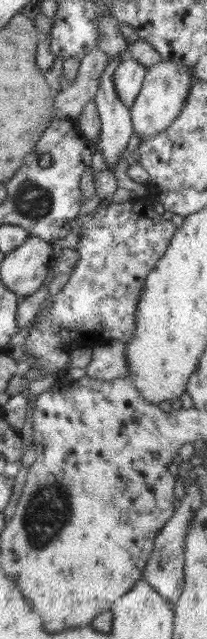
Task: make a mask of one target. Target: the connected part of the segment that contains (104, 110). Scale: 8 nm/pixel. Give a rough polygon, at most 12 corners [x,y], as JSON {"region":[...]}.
{"region":[[125,57],[108,58],[95,97],[101,142],[94,147],[113,171],[134,131],[130,108],[113,83]]}

